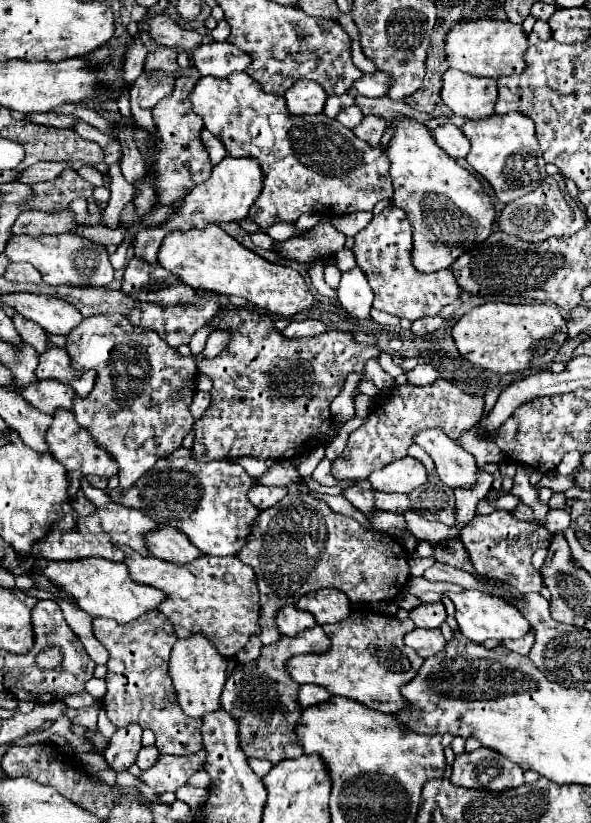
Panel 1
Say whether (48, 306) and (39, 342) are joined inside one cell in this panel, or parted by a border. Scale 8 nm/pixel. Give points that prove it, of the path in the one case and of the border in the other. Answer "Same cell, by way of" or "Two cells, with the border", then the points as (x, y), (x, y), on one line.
Two cells, with the border (11, 313), (17, 312), (23, 315), (25, 319), (34, 321), (49, 335)

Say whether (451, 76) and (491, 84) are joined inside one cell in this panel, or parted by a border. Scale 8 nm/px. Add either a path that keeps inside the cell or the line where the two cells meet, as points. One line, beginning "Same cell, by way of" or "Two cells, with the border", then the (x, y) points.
Same cell, by way of (482, 82), (490, 82)

